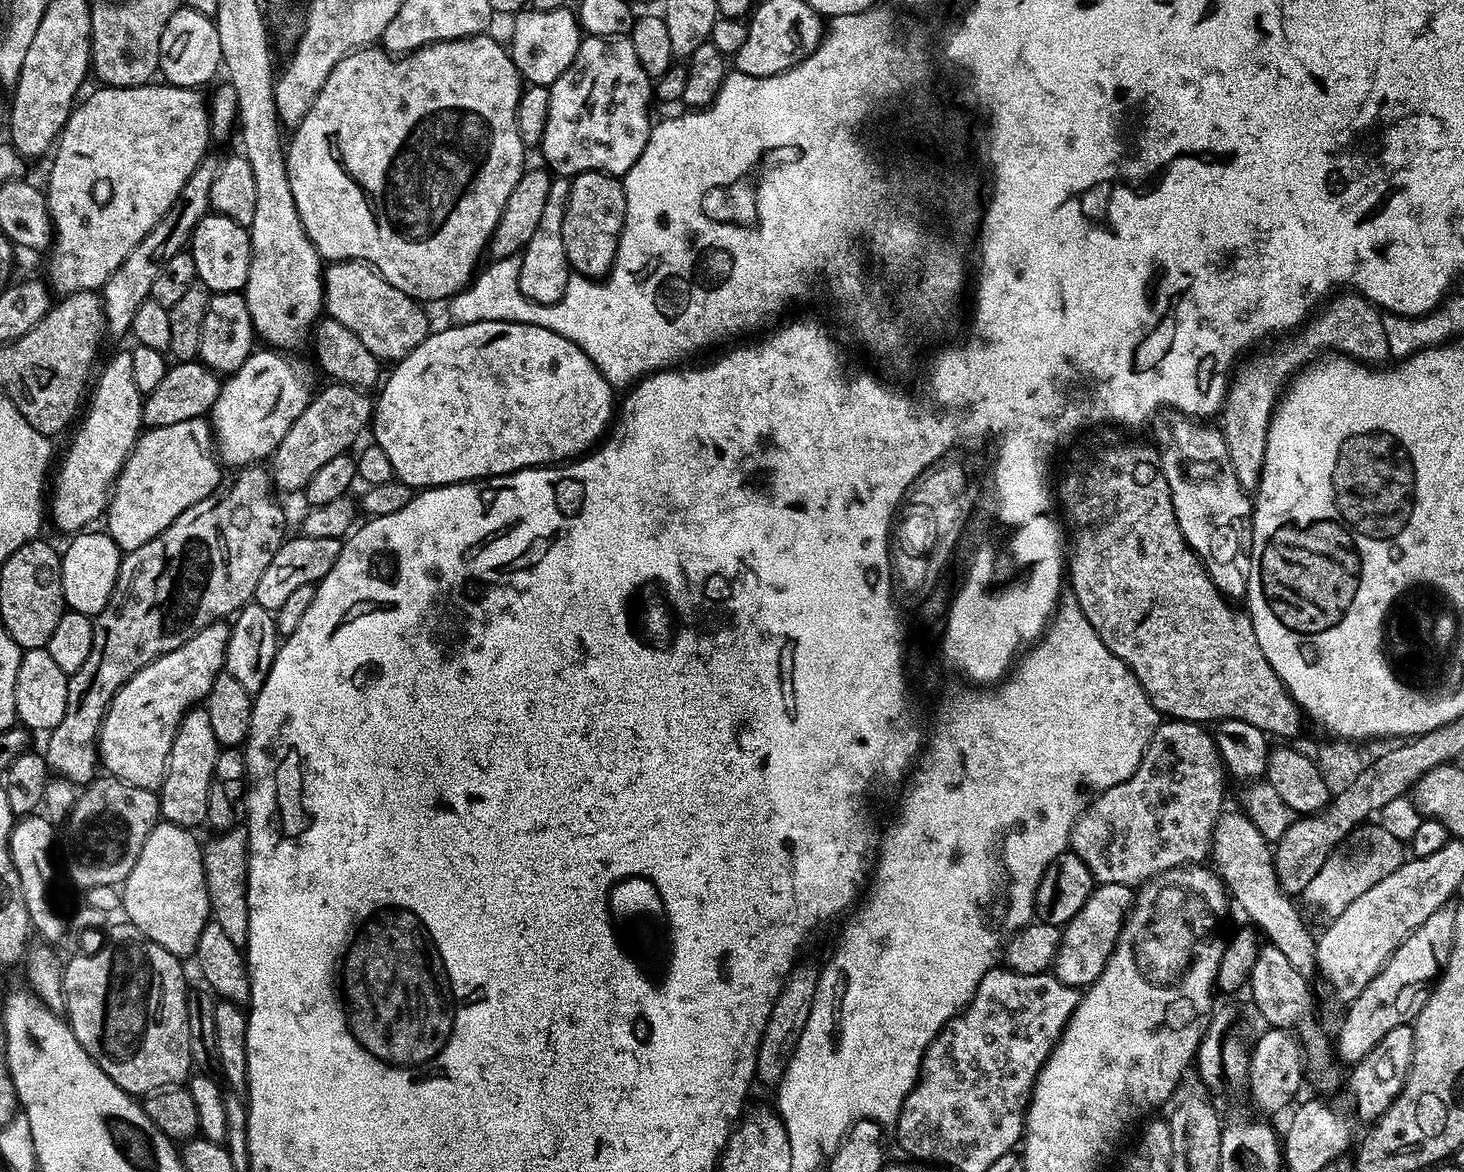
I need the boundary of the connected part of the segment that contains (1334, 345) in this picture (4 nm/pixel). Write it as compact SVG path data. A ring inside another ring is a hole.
M1351 290L1333 295L1295 333L1296 352L1268 352L1265 356L1249 355L1231 373L1228 392L1224 395L1224 406L1218 413L1218 427L1224 435L1226 450L1230 454L1230 466L1234 466L1234 478L1238 478L1238 486L1242 486L1245 492L1255 493L1260 481L1272 411L1276 408L1282 389L1289 378L1299 373L1306 362L1313 359L1311 356L1315 352L1323 353L1325 350L1350 356L1369 366L1383 365L1390 355L1385 331L1382 330L1382 320L1381 309L1370 303L1365 296L1358 296Z

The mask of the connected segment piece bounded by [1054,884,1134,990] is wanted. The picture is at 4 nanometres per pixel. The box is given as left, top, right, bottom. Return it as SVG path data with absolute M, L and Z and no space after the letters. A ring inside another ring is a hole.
M1101 884L1093 887L1082 910L1078 910L1078 914L1074 914L1074 918L1070 918L1070 922L1063 925L1060 933L1054 975L1062 983L1084 990L1100 977L1118 942L1118 934L1122 930L1128 909L1132 907L1133 899L1133 889L1126 884Z

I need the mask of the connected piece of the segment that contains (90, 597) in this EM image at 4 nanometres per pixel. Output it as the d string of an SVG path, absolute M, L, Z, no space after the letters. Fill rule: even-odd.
M85 530L73 535L68 549L60 558L64 603L71 611L95 618L108 604L118 578L122 553L120 547L109 538L107 531Z

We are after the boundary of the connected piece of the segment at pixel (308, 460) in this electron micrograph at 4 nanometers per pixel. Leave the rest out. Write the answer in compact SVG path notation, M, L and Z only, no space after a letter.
M335 382L315 393L312 401L298 414L294 426L286 430L286 438L270 457L270 475L275 491L303 493L304 488L314 478L314 473L330 458L348 452L351 444L360 436L360 431L369 427L372 419L374 400L365 389L355 388L349 384Z

